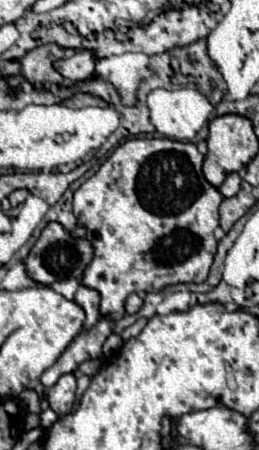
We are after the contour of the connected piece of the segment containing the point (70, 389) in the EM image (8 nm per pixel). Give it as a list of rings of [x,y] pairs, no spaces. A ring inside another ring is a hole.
[[[63,374],[57,384],[49,390],[49,406],[55,410],[59,416],[65,416],[71,412],[75,404],[75,390],[77,390],[77,380],[75,374]]]

